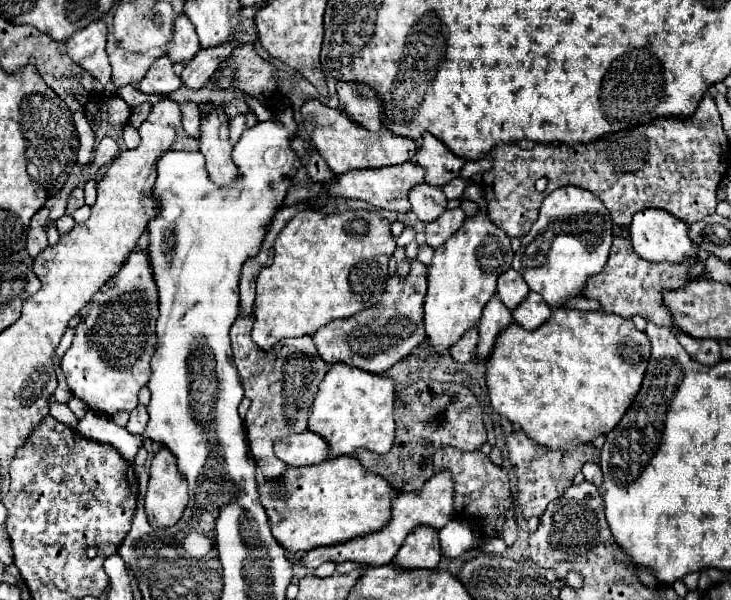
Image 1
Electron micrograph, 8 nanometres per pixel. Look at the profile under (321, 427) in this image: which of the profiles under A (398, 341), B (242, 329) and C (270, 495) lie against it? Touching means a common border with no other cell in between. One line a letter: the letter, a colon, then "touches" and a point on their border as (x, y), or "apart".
A: touches (357, 367)
B: touches (314, 397)
C: touches (341, 455)

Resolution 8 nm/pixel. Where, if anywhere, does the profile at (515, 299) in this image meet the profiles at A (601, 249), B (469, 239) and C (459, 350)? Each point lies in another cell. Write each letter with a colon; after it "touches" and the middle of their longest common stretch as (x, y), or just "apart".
A: touches (521, 277)
B: touches (498, 278)
C: apart

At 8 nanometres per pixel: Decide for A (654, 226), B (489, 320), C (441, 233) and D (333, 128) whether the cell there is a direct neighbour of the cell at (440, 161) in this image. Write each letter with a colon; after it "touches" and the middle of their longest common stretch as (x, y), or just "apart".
A: apart
B: apart
C: apart
D: touches (415, 151)

